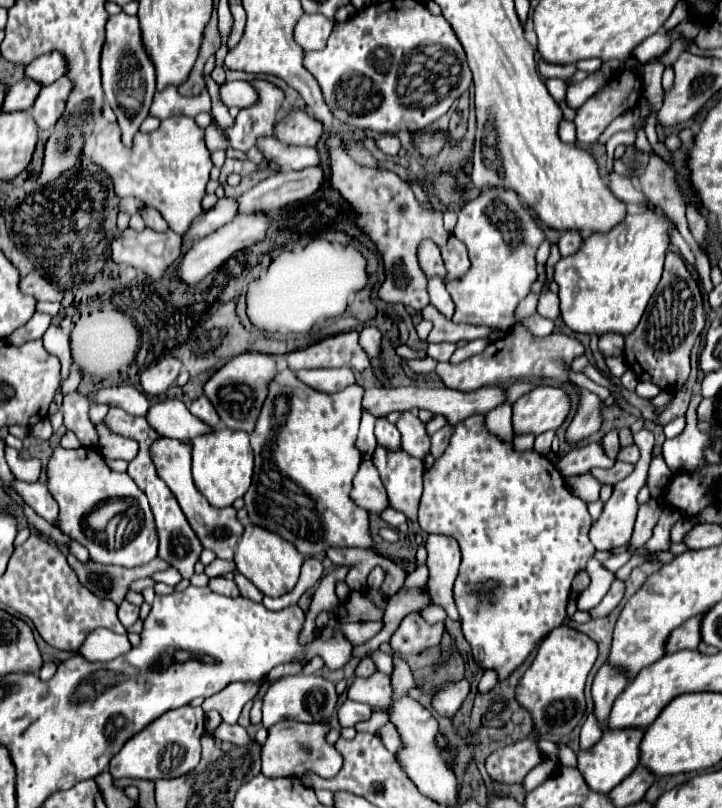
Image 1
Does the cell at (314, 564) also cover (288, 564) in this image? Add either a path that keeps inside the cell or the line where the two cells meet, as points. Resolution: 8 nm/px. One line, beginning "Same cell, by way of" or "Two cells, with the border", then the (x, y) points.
Two cells, with the border (264, 596), (279, 598), (283, 595), (289, 594), (289, 591), (292, 591), (296, 587), (296, 584), (300, 579), (300, 570), (304, 558)

